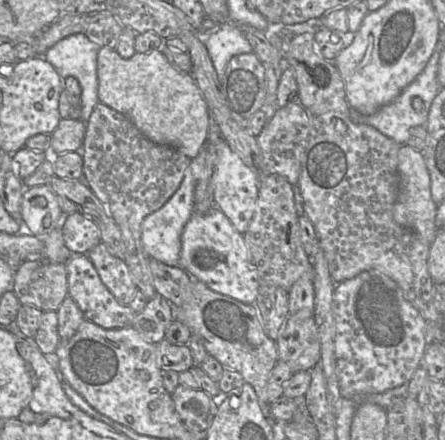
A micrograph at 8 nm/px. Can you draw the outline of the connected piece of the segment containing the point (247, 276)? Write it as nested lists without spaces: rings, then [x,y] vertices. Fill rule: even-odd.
[[[218,207],[205,214],[193,213],[187,222],[181,236],[180,266],[213,291],[245,304],[255,304],[261,285],[258,272],[249,260],[243,234]]]

